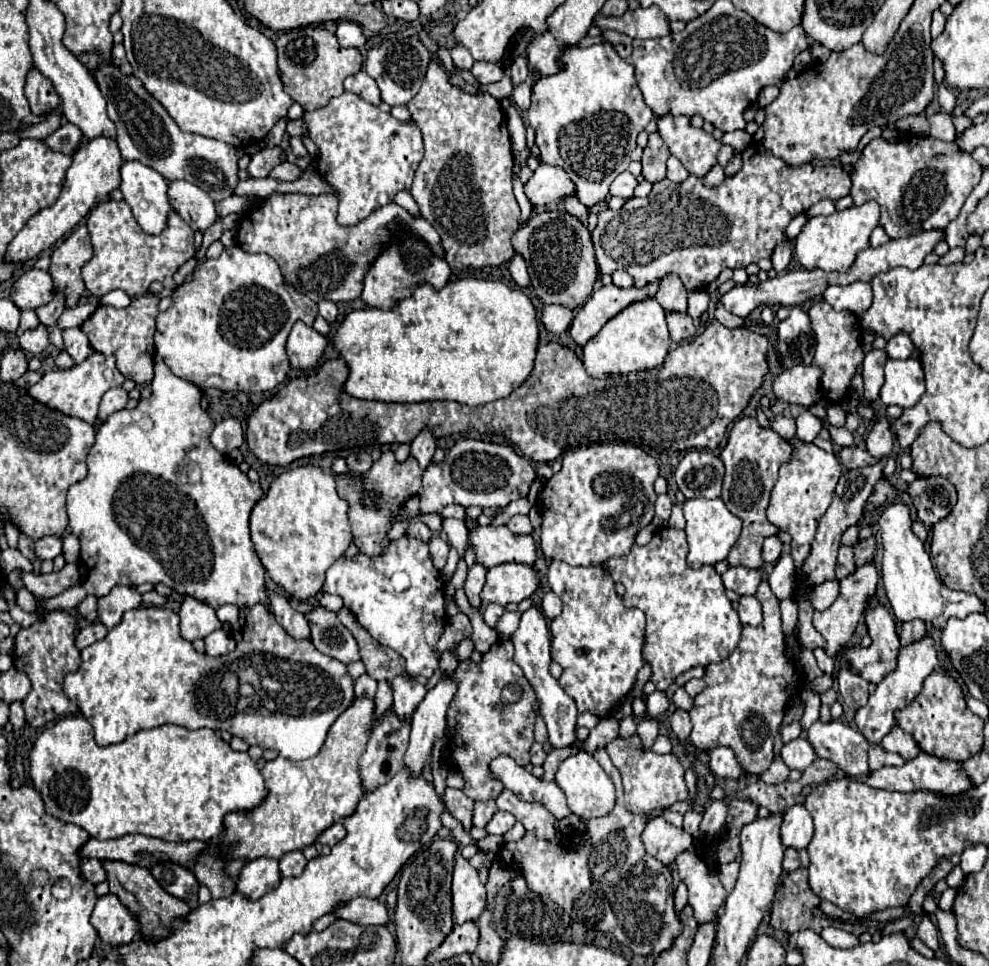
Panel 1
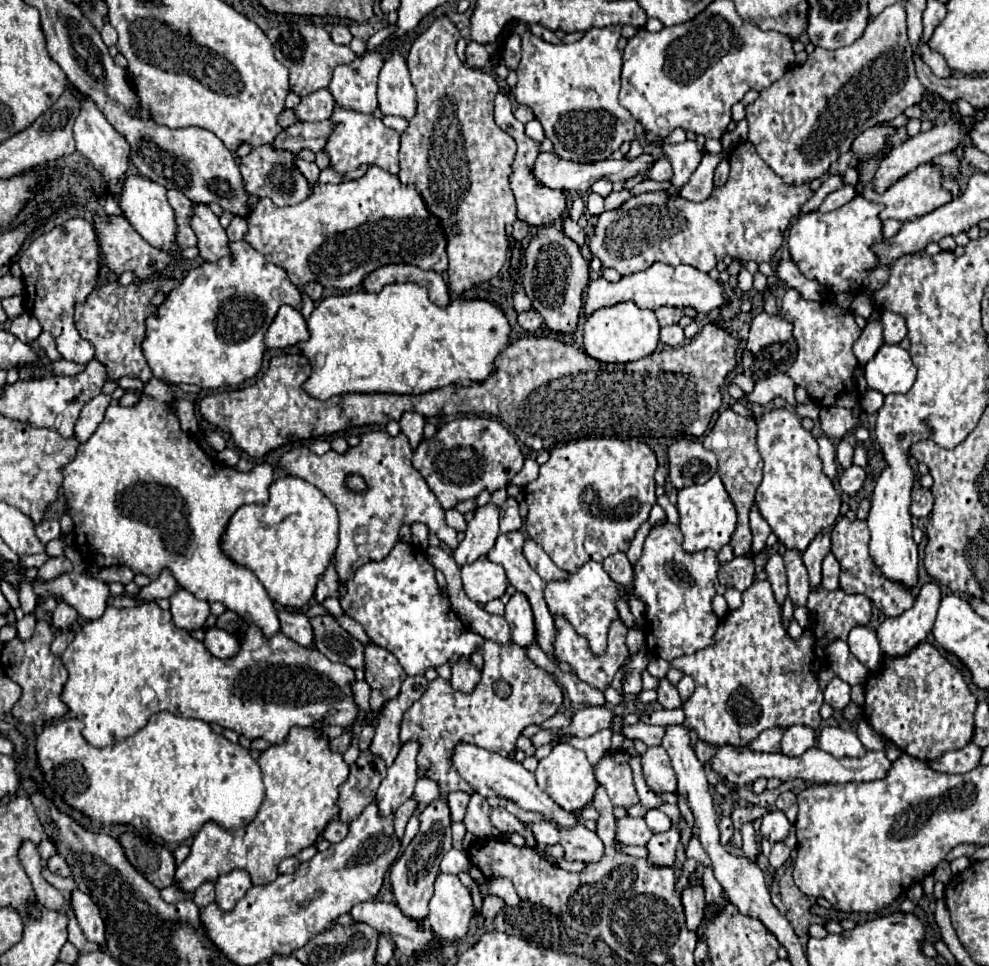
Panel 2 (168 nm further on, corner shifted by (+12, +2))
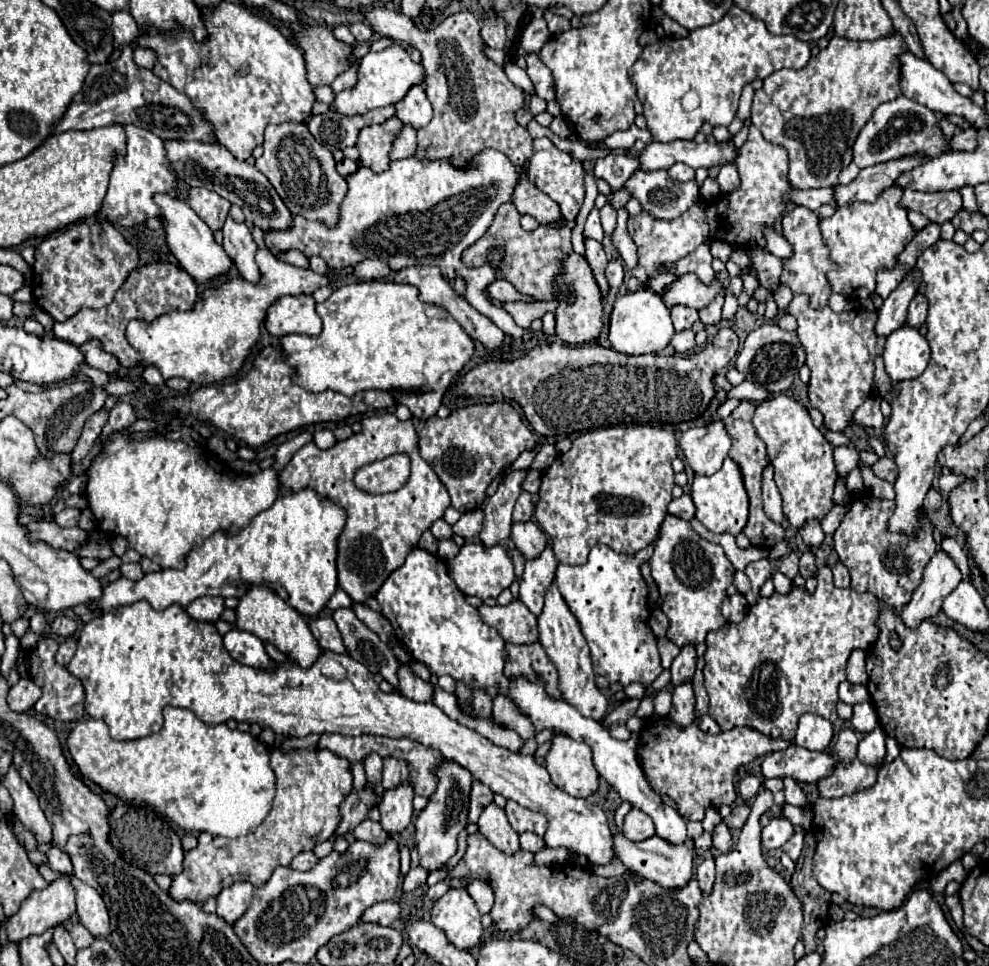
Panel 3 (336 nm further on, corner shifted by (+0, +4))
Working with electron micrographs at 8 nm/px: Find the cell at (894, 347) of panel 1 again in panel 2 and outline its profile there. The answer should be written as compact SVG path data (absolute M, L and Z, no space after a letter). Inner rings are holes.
M884 312L882 324L884 324L884 342L886 344L898 344L908 334L906 320L896 312Z

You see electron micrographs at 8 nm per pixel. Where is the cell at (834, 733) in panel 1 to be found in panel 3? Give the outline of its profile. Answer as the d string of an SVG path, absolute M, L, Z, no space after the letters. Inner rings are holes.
M876 726L872 732L868 732L860 742L858 742L858 760L868 766L876 766L878 762L884 760L886 746L884 746L884 732L880 726Z

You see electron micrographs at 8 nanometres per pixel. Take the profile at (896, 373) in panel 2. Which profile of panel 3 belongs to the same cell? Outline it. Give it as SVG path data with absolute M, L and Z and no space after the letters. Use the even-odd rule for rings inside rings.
M902 326L886 338L884 364L892 382L918 378L930 360L930 348L926 338L910 326Z

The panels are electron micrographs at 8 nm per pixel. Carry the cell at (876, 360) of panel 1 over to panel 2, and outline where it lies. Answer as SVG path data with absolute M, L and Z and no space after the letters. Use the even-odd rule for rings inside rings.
M880 318L868 320L868 324L862 330L860 338L854 342L854 354L856 354L858 362L860 364L866 364L868 360L872 360L872 356L878 352L880 344L884 344L882 322L880 322Z

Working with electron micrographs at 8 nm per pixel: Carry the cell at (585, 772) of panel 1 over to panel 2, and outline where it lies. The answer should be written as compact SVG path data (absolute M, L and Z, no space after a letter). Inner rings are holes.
M556 744L552 752L538 762L534 776L536 776L540 790L544 790L558 806L568 808L568 810L580 810L588 802L592 802L594 790L598 786L592 764L588 762L586 754L582 750L572 748L570 744Z

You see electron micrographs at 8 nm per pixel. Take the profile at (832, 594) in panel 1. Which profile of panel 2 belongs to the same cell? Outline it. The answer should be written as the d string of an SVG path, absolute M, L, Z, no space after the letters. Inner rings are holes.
M818 534L810 542L810 546L806 548L806 552L804 552L804 564L808 568L808 576L810 576L810 586L812 588L820 586L820 578L822 578L820 566L822 566L824 556L830 552L830 546L832 546L830 538L826 534Z

